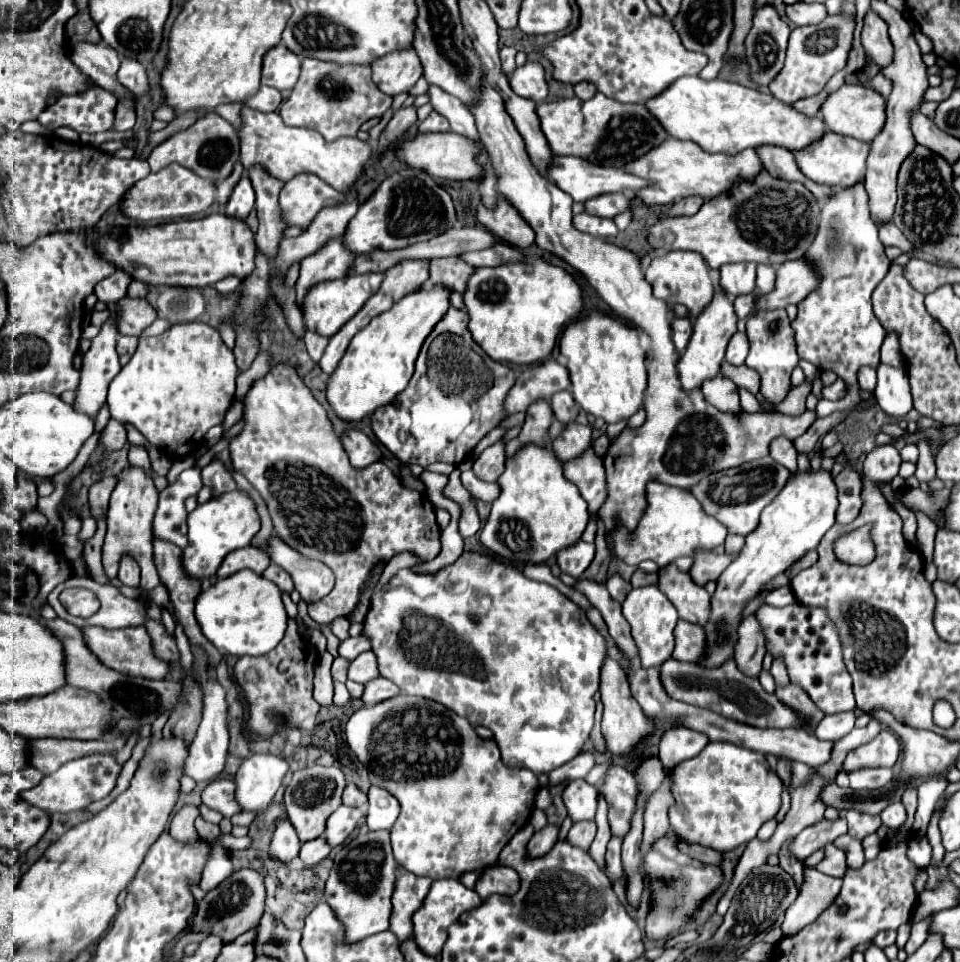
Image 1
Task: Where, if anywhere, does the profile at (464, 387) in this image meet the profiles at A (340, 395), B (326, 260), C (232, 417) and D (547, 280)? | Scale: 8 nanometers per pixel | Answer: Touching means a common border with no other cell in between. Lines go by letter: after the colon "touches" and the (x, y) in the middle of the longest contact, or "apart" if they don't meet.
A: touches (414, 366)
B: apart
C: apart
D: touches (470, 334)

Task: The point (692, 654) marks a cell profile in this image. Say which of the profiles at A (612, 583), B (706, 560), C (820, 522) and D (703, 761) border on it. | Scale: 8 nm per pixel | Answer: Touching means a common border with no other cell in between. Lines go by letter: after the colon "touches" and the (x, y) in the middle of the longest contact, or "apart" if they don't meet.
A: apart
B: apart
C: touches (704, 644)
D: apart

